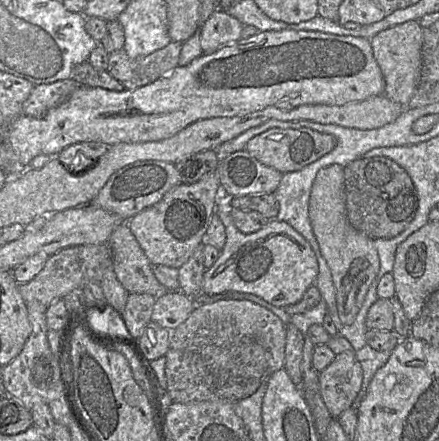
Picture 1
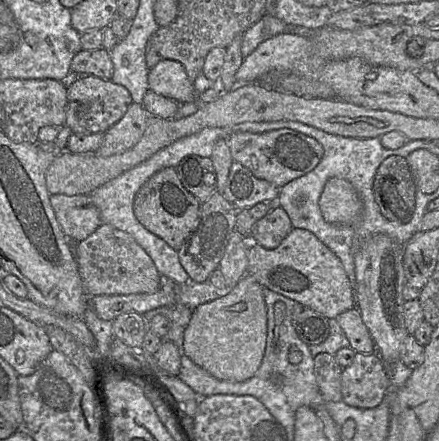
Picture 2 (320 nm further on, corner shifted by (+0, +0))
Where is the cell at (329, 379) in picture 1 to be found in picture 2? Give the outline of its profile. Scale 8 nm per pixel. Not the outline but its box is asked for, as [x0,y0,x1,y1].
[341,352,390,408]

